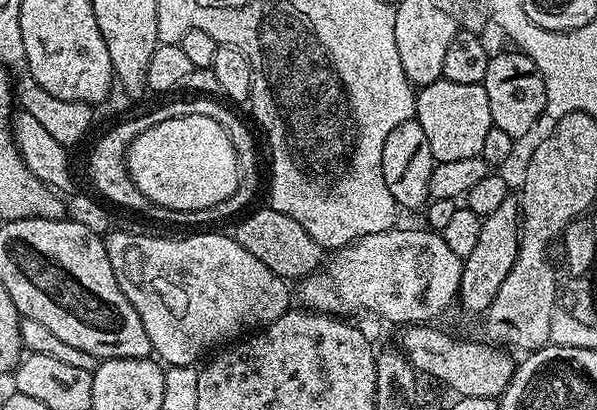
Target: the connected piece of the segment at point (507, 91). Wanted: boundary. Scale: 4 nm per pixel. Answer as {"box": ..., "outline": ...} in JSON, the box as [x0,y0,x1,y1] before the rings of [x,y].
{"box":[482,49,547,141],"outline":[[[518,49],[510,50],[503,51],[500,55],[498,53],[492,54],[489,69],[485,69],[482,85],[485,93],[489,93],[489,113],[491,114],[492,124],[497,129],[505,129],[505,133],[509,133],[511,139],[519,141],[522,140],[522,135],[527,135],[534,129],[535,122],[539,118],[544,118],[547,109],[547,98],[545,97],[545,81],[537,69],[537,65],[522,51]]]}

